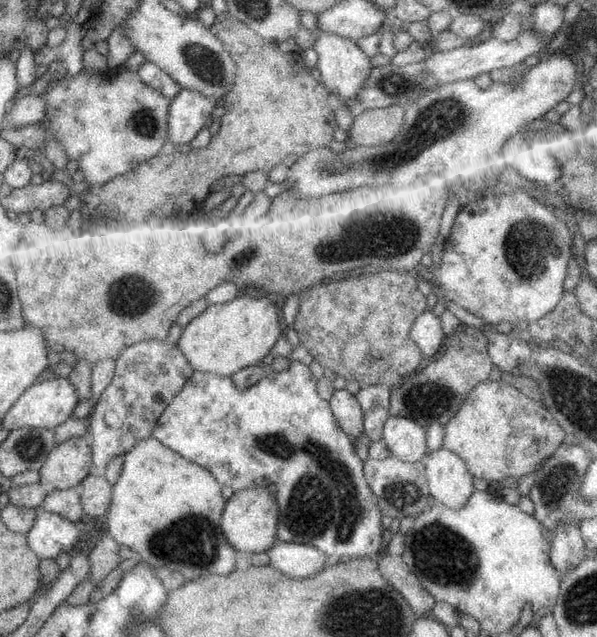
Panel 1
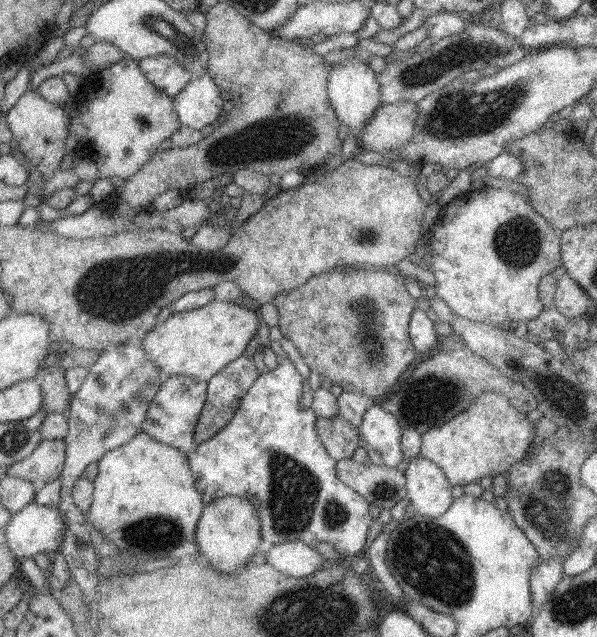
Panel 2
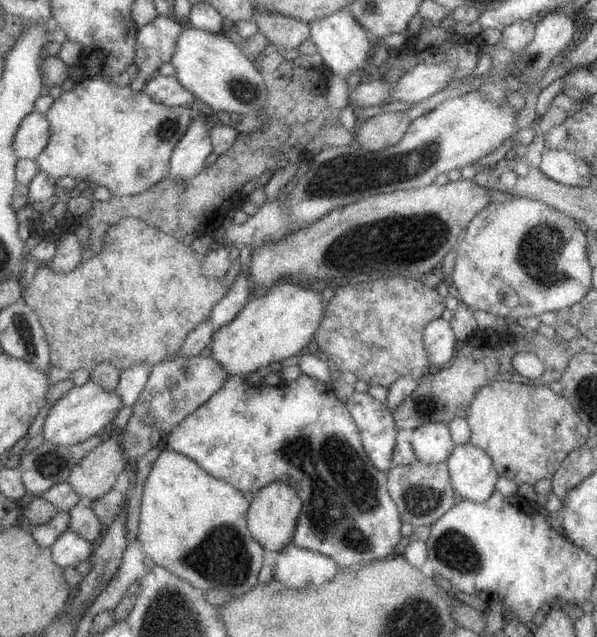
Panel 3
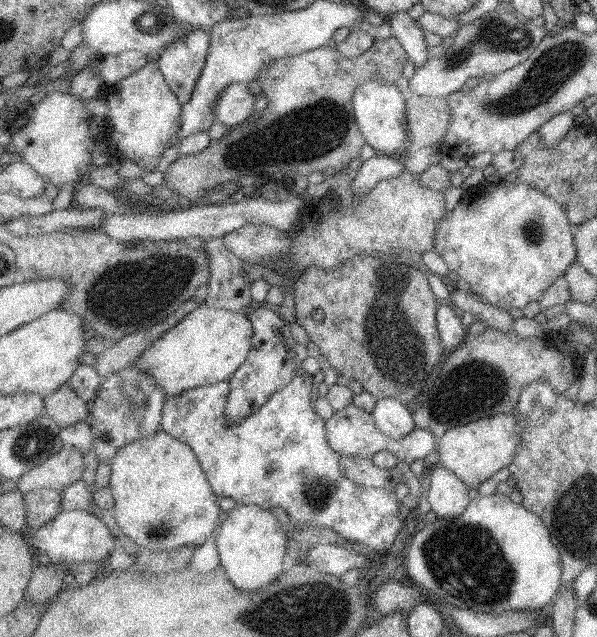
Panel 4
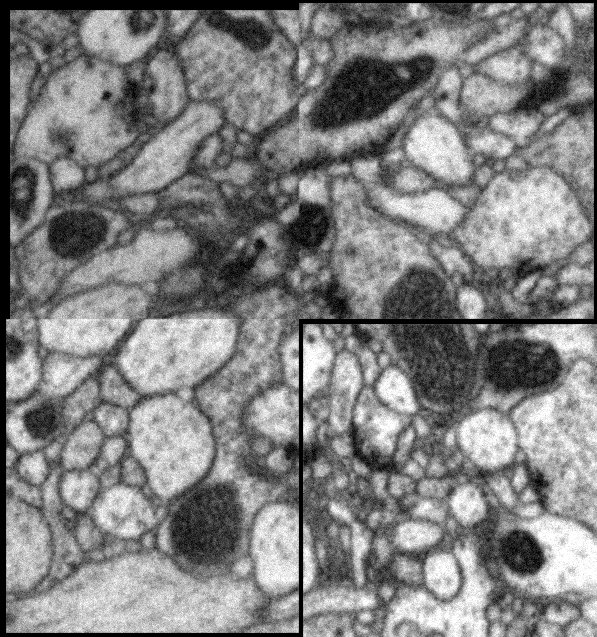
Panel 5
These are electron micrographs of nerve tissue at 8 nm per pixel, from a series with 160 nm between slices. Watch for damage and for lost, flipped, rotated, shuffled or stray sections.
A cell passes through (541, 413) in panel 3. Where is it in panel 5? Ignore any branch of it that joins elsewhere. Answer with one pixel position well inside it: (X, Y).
(487, 438)

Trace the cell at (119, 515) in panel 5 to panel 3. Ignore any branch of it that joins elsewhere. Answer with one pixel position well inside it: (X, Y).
(71, 549)

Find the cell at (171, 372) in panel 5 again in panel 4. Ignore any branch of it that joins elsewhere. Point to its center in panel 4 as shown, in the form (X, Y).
(205, 348)

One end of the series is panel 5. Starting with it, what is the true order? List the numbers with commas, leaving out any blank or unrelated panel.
5, 4, 2, 1, 3

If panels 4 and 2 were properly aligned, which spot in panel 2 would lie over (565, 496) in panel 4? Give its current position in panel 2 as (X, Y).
(546, 500)

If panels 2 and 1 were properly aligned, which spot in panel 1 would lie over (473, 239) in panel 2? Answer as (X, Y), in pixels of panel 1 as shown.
(492, 236)

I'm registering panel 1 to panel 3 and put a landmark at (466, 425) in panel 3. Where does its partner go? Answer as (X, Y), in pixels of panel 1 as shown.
(441, 424)

